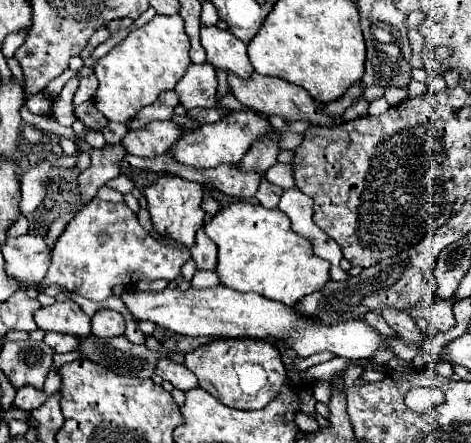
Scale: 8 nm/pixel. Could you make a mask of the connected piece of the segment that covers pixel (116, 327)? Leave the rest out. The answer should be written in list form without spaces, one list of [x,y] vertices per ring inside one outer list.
[[[100,309],[92,317],[92,335],[96,337],[118,337],[124,335],[124,317],[112,309]]]

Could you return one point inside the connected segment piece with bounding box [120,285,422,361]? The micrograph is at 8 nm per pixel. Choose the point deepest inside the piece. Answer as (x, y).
(219, 310)

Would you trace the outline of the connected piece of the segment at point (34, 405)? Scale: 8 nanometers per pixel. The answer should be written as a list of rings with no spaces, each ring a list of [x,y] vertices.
[[[28,385],[28,387],[20,387],[20,389],[16,391],[14,405],[16,405],[18,409],[34,411],[34,409],[38,409],[44,401],[46,401],[44,391],[42,391],[42,389],[36,389],[36,387],[32,387],[32,385]]]

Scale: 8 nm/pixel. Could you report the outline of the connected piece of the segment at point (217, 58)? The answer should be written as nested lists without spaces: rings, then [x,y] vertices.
[[[202,25],[200,43],[206,49],[206,59],[210,65],[232,71],[242,79],[248,79],[252,75],[254,69],[250,65],[246,45],[230,31],[222,31],[216,25]]]

